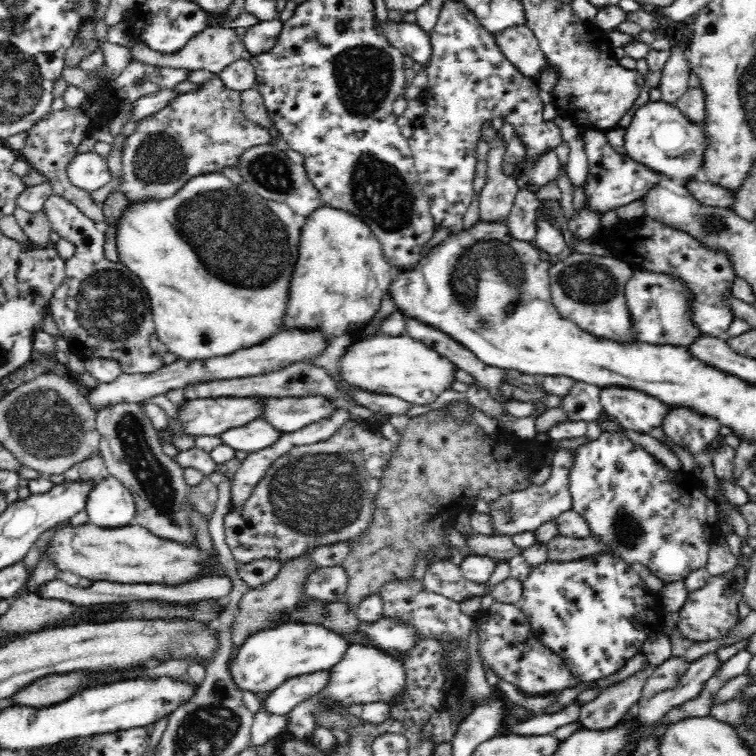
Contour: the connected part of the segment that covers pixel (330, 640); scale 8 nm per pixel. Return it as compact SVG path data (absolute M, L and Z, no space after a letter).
M284 623L248 635L236 649L228 670L240 690L273 691L290 678L331 670L342 661L350 645L348 639L323 626Z

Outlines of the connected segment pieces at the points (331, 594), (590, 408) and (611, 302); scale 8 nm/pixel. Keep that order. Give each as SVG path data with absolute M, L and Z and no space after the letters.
M342 565L314 568L306 578L304 596L322 600L343 600L348 588L348 571Z
M575 381L568 395L564 396L560 408L566 411L568 417L574 421L600 419L603 412L600 394L603 392L598 386Z
M570 253L549 268L551 297L562 318L573 322L583 331L618 342L638 341L629 333L631 318L626 306L624 287L635 273L630 263L604 256Z

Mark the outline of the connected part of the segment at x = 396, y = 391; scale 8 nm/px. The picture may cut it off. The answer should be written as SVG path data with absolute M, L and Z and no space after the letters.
M377 332L352 342L341 357L341 376L350 386L376 394L392 394L410 405L428 406L457 382L457 366L423 342L408 336L388 336Z

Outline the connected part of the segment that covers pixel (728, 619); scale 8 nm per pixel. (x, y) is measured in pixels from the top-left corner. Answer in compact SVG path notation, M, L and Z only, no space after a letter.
M737 563L728 572L711 576L698 590L688 592L685 602L678 613L676 630L688 640L704 642L718 640L726 636L741 620L738 617L738 604L742 601L742 590L746 584L747 570Z

